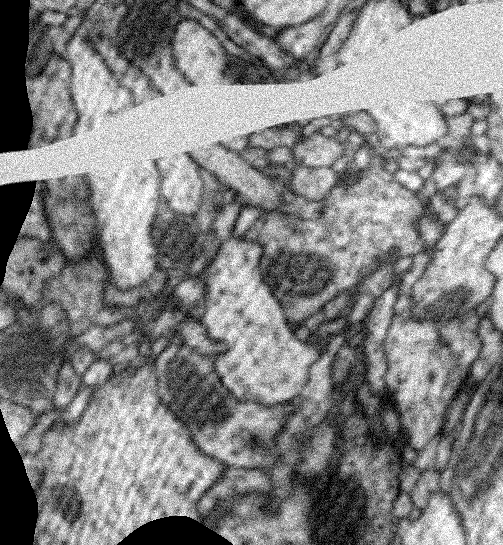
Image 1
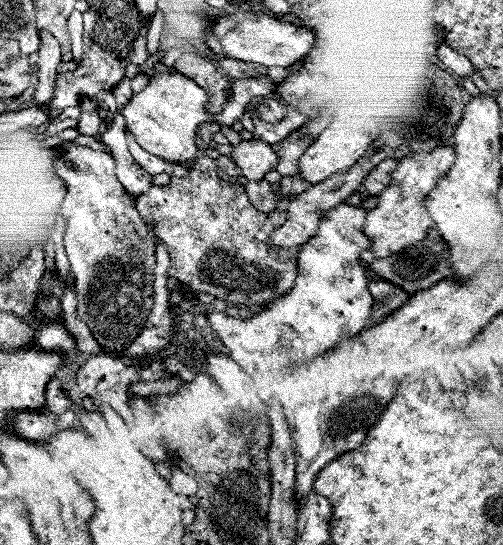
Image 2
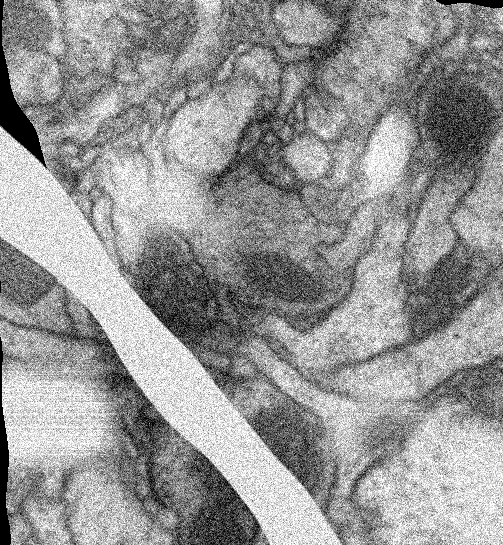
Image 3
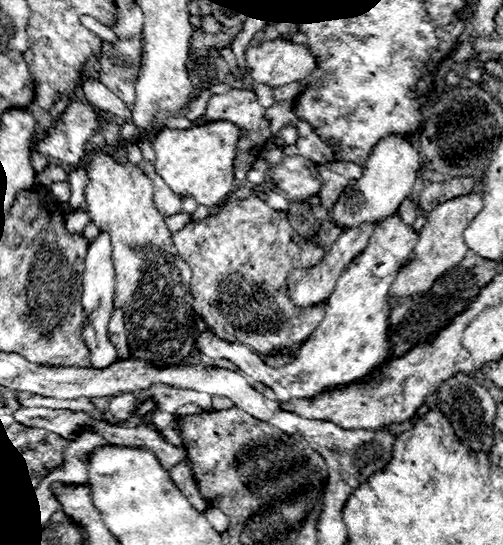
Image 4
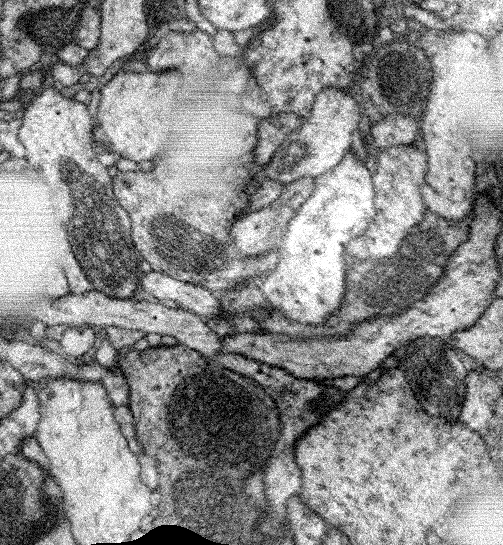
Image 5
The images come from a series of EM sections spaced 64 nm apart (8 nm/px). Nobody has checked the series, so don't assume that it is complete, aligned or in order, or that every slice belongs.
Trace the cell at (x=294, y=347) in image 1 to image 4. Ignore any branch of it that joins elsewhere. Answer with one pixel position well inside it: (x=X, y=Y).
(x=345, y=348)

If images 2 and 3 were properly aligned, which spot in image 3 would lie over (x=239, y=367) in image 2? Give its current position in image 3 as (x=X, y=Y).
(x=298, y=372)

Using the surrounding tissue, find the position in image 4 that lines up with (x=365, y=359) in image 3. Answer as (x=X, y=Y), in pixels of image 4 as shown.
(x=343, y=385)

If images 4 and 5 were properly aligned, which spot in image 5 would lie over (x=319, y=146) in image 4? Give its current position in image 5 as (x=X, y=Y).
(x=264, y=99)

